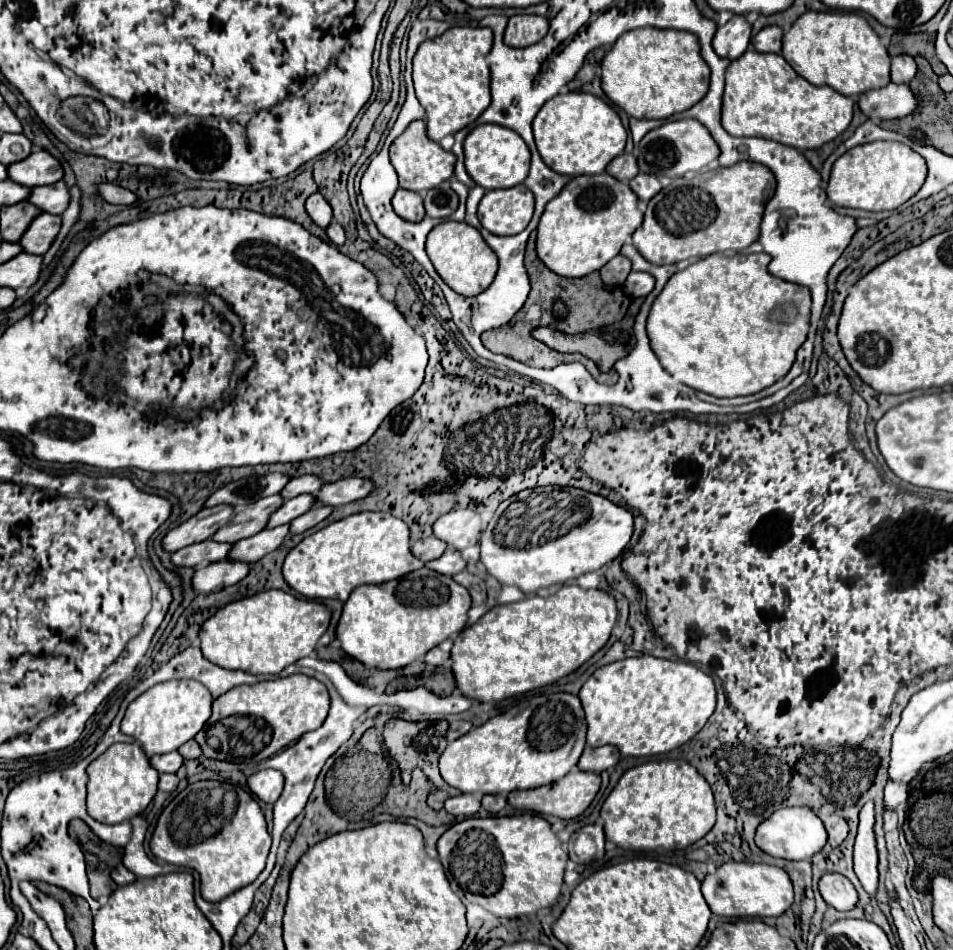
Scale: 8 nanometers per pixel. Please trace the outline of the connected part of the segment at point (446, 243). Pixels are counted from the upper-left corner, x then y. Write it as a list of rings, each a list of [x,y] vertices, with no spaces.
[[[442,222],[438,224],[426,240],[426,252],[440,274],[440,278],[458,294],[462,296],[476,296],[484,292],[496,276],[498,258],[484,242],[480,232],[466,222]]]

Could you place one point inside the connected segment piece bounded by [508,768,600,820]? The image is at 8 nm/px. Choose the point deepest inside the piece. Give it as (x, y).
(567, 798)

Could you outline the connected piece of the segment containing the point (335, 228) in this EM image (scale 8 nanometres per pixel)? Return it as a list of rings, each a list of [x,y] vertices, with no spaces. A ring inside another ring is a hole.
[[[332,222],[332,224],[330,224],[330,228],[326,228],[326,234],[328,234],[328,238],[330,238],[336,246],[342,246],[342,244],[344,244],[344,240],[346,240],[342,226],[340,226],[340,224],[336,224],[336,222]]]

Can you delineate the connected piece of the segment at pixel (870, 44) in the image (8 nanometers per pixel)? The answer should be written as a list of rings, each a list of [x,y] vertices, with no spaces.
[[[806,12],[802,14],[792,28],[784,34],[782,40],[782,56],[786,62],[810,84],[816,86],[830,86],[844,96],[858,96],[866,90],[882,88],[890,82],[890,56],[888,50],[882,46],[878,34],[870,28],[866,18],[856,12]]]

